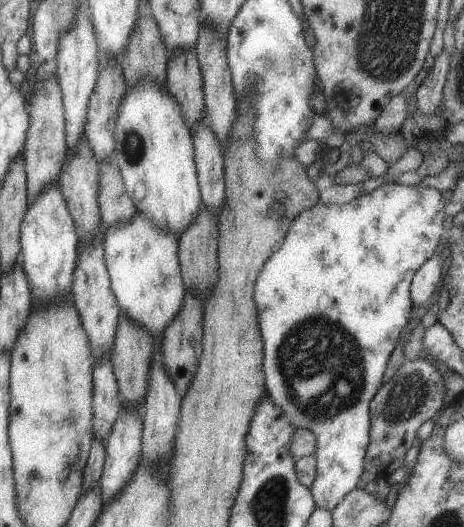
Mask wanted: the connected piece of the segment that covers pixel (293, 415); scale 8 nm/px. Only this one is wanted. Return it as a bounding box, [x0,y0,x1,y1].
[253,183,445,511]

